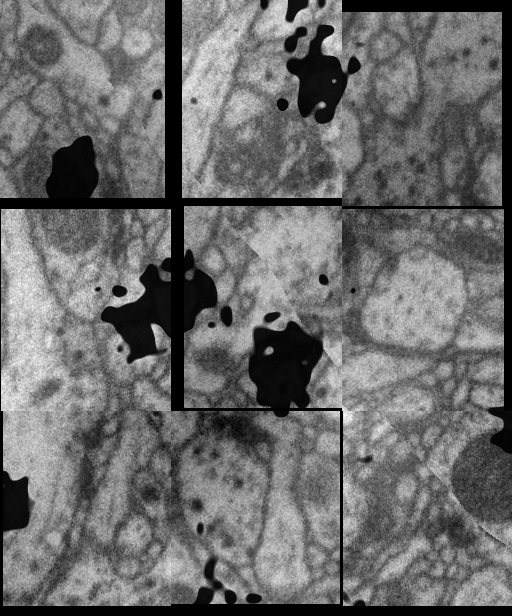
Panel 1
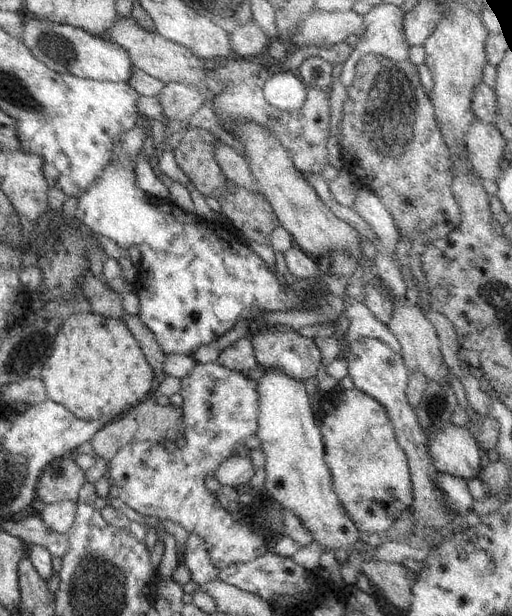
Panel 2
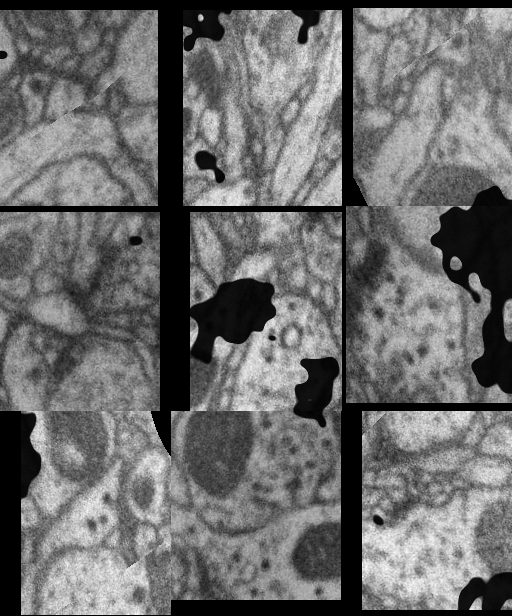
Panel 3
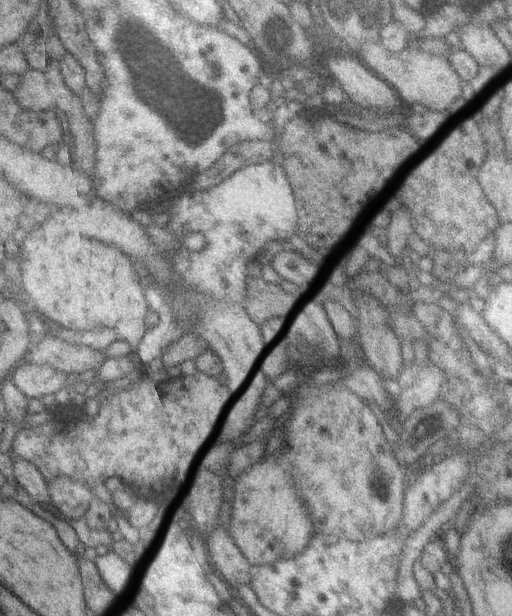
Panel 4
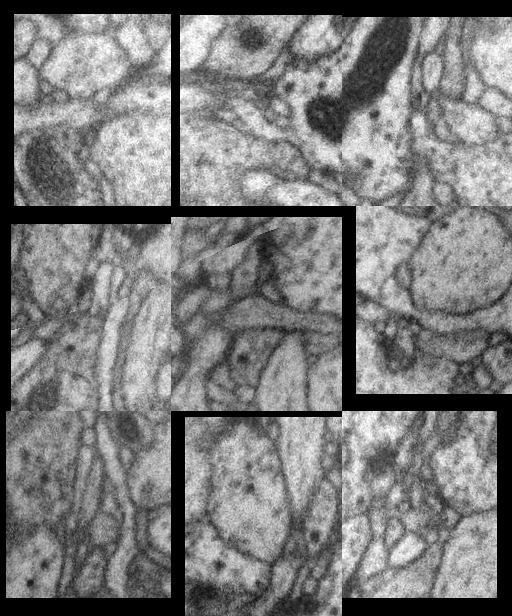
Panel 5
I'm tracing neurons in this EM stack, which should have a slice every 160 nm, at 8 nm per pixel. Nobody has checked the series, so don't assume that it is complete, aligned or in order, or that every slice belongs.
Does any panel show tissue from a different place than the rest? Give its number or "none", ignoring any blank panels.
none

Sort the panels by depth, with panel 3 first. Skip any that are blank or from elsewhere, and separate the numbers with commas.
3, 4, 5, 2, 1

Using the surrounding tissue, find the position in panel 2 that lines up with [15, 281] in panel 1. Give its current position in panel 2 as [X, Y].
[477, 185]

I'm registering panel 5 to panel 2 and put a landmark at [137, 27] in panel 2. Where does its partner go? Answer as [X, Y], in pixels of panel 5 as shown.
[251, 32]

